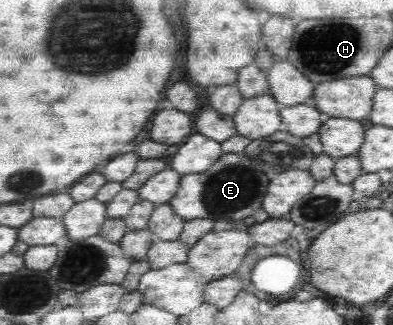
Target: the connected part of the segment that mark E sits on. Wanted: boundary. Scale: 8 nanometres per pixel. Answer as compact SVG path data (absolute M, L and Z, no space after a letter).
M244 151L225 152L203 172L181 175L177 190L167 204L186 220L210 218L213 221L227 219L230 222L245 222L247 216L261 208L268 180L267 175L251 162Z

